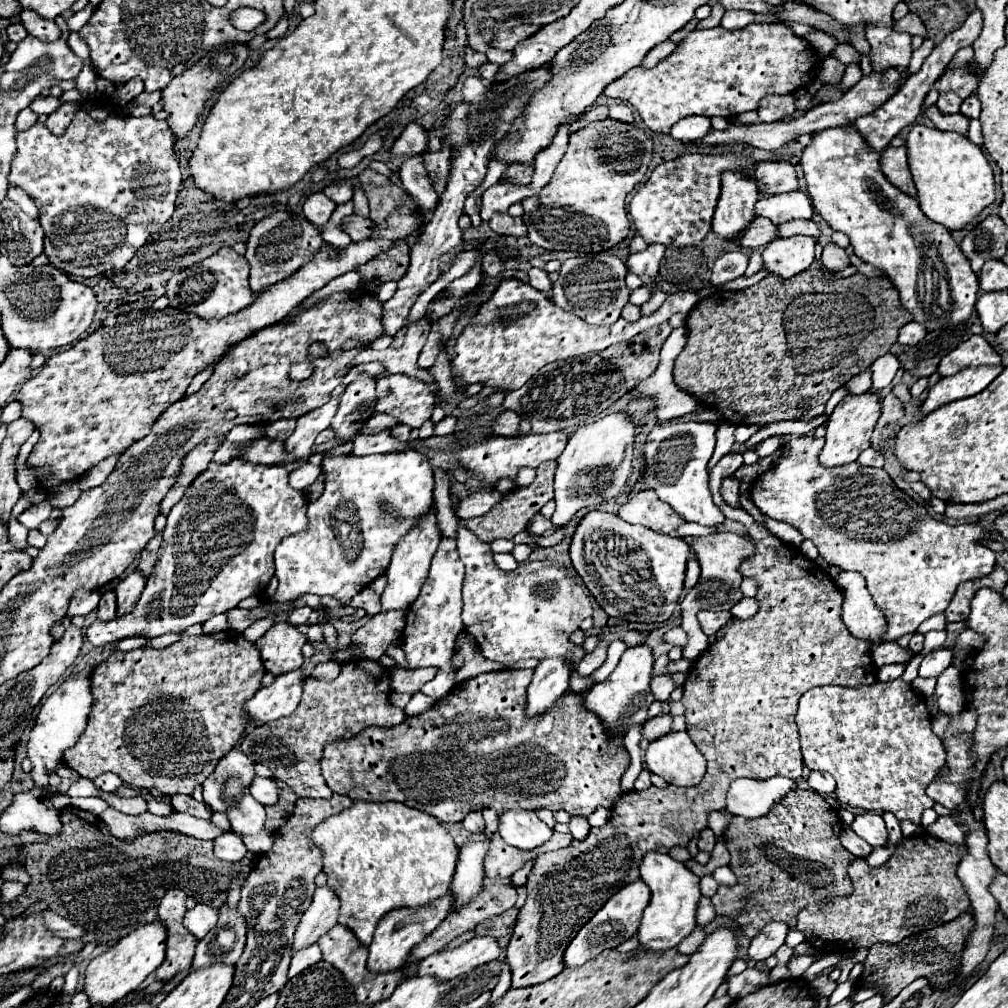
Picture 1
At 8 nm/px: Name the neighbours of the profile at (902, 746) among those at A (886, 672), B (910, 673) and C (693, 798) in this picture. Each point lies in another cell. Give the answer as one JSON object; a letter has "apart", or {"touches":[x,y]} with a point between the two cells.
{"A":{"touches":[888,680]},"B":{"touches":[904,681]},"C":{"touches":[804,693]}}

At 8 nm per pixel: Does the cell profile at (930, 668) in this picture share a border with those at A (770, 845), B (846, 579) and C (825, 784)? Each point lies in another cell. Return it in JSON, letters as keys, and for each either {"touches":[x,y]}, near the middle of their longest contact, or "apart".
{"A":"apart","B":"apart","C":"apart"}

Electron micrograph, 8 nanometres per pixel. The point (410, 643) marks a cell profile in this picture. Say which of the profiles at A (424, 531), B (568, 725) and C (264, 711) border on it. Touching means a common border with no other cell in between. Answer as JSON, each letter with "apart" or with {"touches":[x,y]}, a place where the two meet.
{"A":{"touches":[427,572]},"B":{"touches":[448,691]},"C":"apart"}

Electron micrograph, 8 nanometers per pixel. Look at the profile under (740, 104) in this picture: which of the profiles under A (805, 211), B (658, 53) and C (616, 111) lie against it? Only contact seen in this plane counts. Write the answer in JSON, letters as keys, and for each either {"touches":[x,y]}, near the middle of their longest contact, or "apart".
{"A":"apart","B":{"touches":[659,60]},"C":{"touches":[629,105]}}

